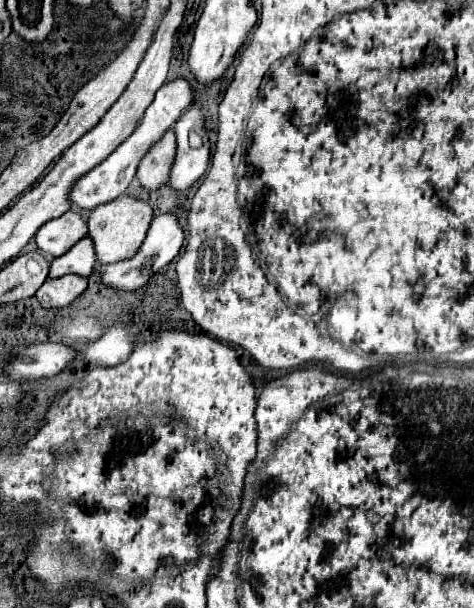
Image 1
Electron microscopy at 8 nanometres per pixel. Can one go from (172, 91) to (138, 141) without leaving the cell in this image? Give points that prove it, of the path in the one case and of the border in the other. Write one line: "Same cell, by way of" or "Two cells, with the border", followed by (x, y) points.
Same cell, by way of (159, 110)

